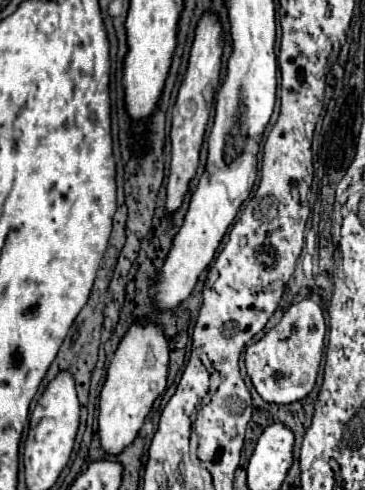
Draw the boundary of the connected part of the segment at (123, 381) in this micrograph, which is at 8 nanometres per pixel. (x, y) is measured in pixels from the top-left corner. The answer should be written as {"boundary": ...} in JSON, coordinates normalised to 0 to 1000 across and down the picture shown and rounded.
{"boundary":[[[359,663],[304,733],[293,773],[271,806],[271,900],[293,933],[326,929],[375,892],[419,818],[452,798],[458,745],[463,712],[441,667]]]}

